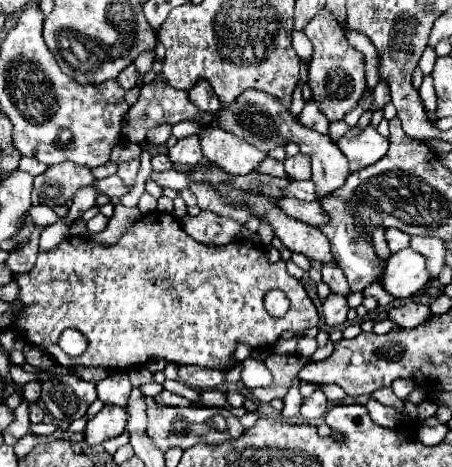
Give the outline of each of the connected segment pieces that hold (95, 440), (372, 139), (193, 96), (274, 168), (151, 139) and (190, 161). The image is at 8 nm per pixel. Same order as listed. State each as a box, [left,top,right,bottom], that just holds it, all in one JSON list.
[[85,405,127,445],[337,127,389,173],[189,81,221,113],[259,155,287,177],[147,125,171,147],[169,135,203,167]]

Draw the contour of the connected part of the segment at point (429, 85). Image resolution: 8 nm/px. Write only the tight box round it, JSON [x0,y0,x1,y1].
[419,75,435,115]

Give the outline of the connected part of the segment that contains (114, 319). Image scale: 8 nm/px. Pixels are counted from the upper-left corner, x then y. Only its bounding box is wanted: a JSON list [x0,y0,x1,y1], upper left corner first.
[13,211,319,369]

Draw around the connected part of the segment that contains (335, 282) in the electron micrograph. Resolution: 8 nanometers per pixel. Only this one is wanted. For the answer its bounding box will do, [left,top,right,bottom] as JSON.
[321,265,349,295]

